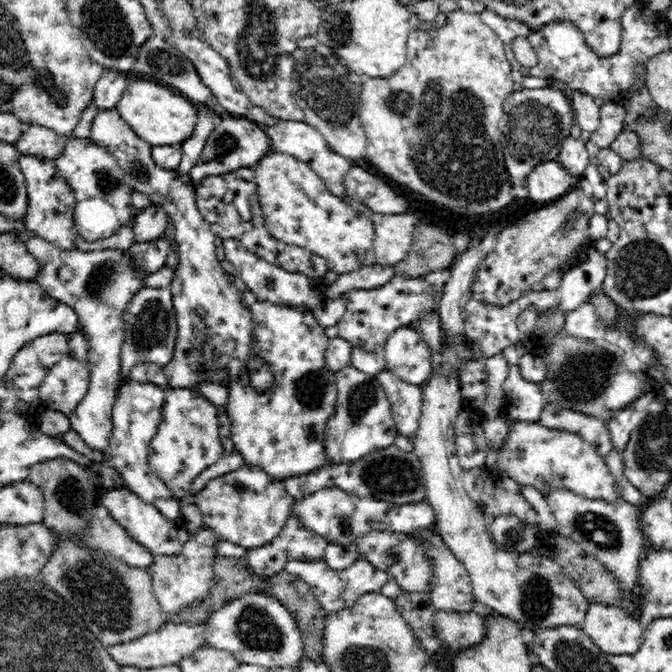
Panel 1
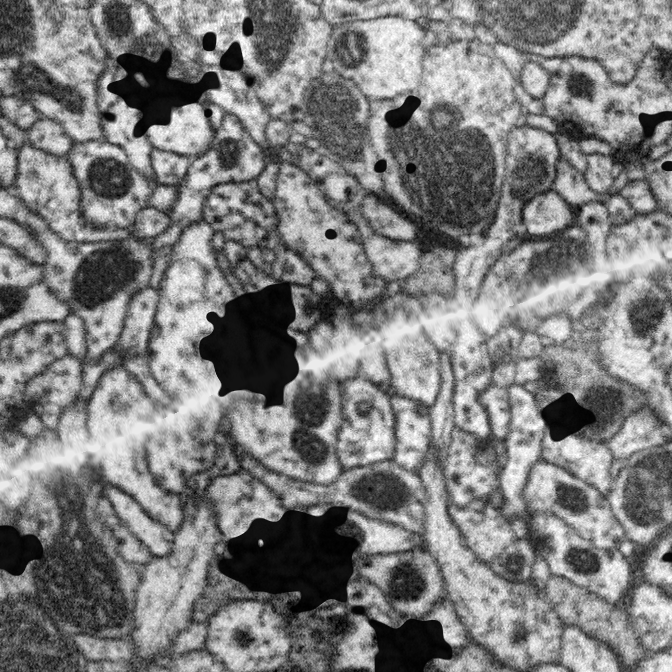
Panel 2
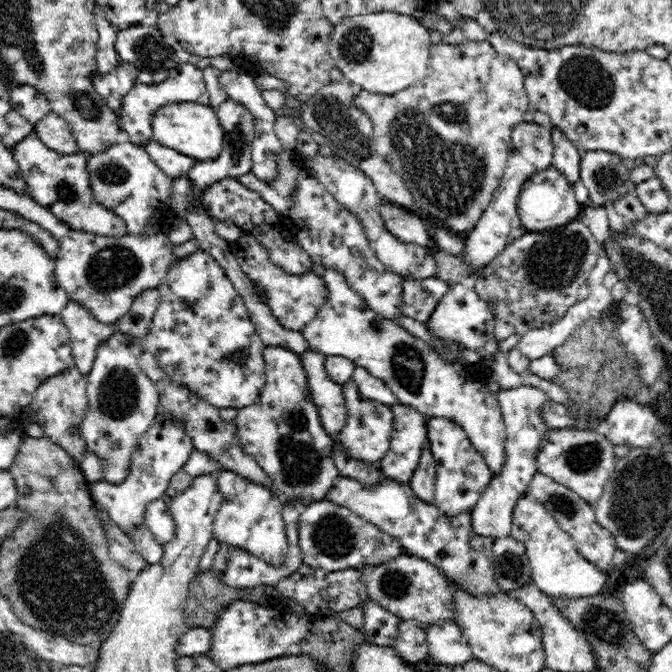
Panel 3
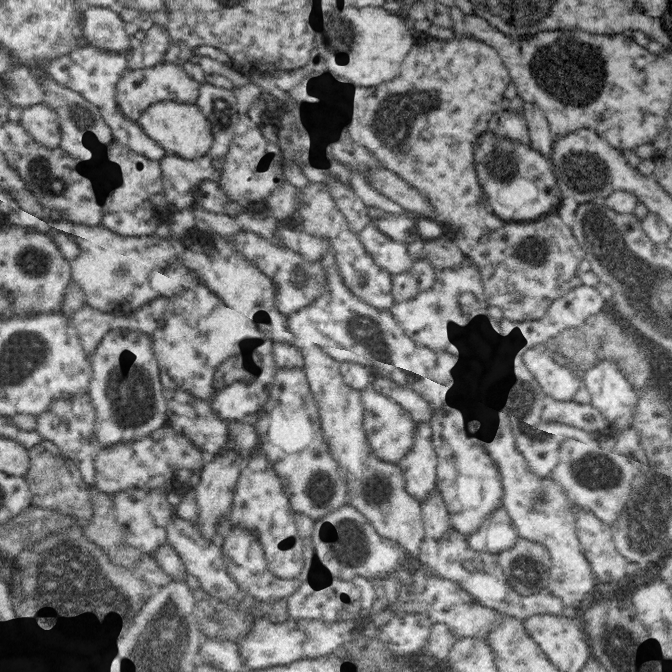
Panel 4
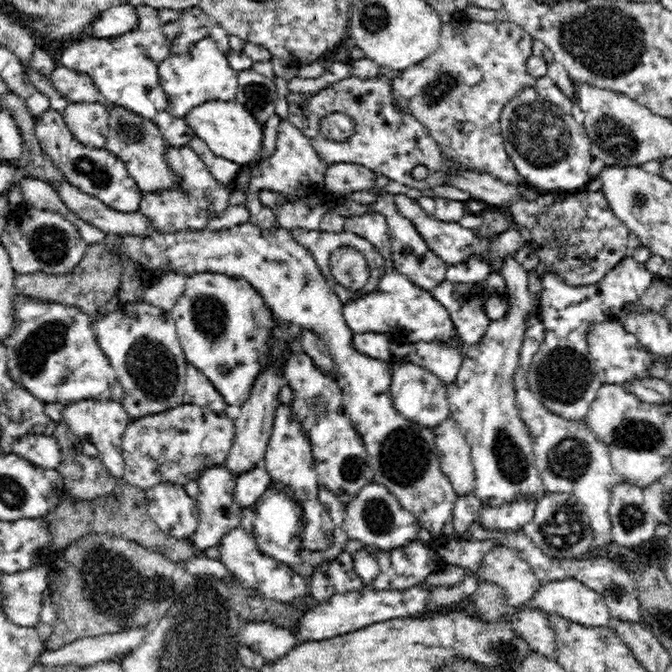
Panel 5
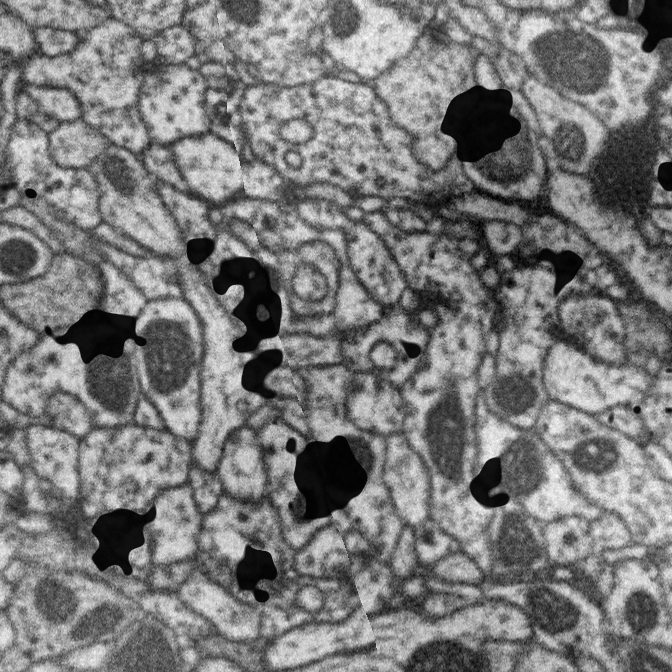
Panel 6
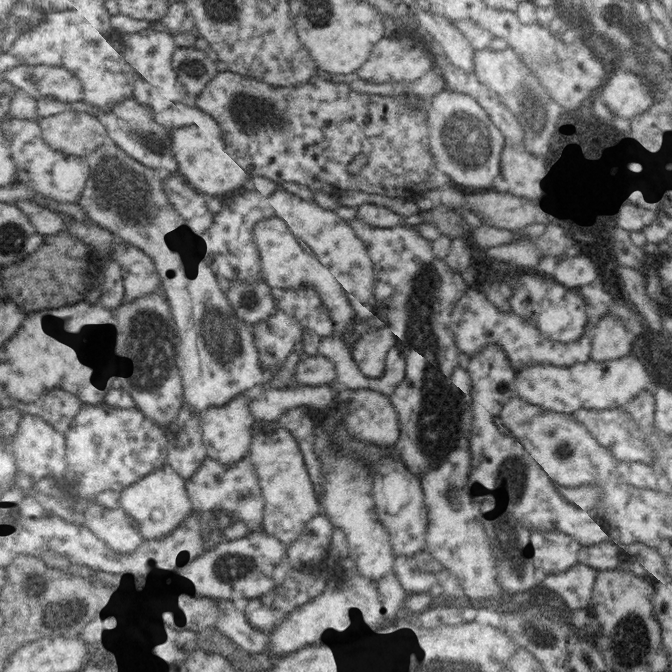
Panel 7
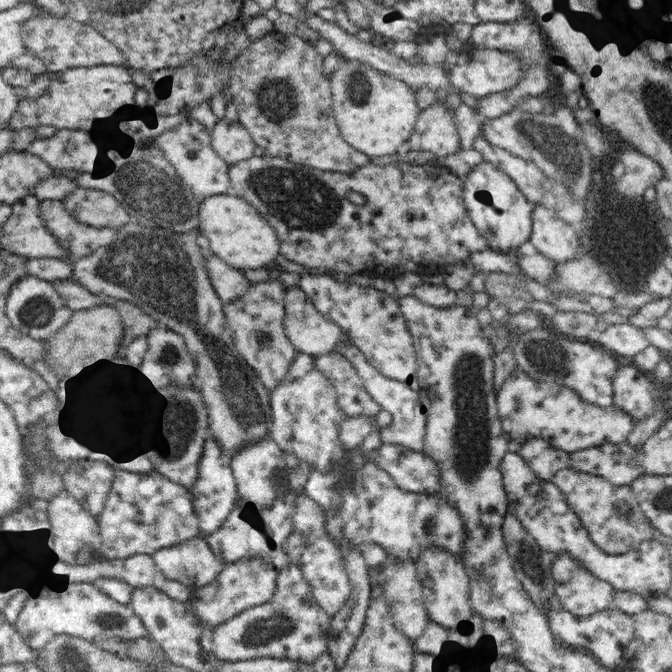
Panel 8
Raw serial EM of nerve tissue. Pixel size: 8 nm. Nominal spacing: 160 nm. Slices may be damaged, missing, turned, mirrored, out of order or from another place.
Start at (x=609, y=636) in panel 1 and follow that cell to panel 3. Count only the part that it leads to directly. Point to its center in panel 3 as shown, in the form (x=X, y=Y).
(x=567, y=652)

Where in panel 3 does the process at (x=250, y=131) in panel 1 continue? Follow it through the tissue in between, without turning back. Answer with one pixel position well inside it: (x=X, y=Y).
(x=236, y=159)

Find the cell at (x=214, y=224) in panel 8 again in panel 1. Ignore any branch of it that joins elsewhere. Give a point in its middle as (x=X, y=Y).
(x=160, y=115)

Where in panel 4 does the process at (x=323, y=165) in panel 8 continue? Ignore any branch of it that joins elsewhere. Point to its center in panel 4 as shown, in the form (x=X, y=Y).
(x=249, y=5)

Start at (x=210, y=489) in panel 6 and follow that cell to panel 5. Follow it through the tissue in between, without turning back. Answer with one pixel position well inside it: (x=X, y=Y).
(x=251, y=484)

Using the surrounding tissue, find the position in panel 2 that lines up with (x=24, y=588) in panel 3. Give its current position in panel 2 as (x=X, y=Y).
(x=32, y=585)

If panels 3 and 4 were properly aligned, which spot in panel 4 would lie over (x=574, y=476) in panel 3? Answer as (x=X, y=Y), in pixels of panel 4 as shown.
(x=589, y=483)

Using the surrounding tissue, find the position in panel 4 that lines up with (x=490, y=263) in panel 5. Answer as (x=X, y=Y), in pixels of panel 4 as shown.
(x=439, y=284)

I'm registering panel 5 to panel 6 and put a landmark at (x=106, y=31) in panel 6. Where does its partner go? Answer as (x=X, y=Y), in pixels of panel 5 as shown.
(x=124, y=8)

